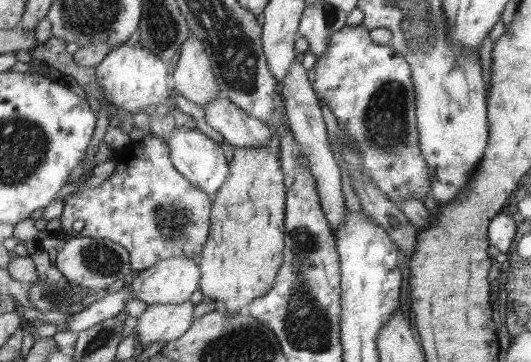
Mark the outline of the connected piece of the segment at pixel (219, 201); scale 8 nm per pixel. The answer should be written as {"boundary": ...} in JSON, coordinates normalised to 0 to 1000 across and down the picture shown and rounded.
{"boundary":[[[512,376],[503,406],[444,406],[431,453],[433,486],[401,544],[399,622],[384,699],[373,729],[379,735],[377,796],[382,820],[409,831],[411,851],[444,870],[460,859],[478,826],[501,815],[520,771],[533,724],[535,693],[535,489],[524,445],[524,376]]]}

